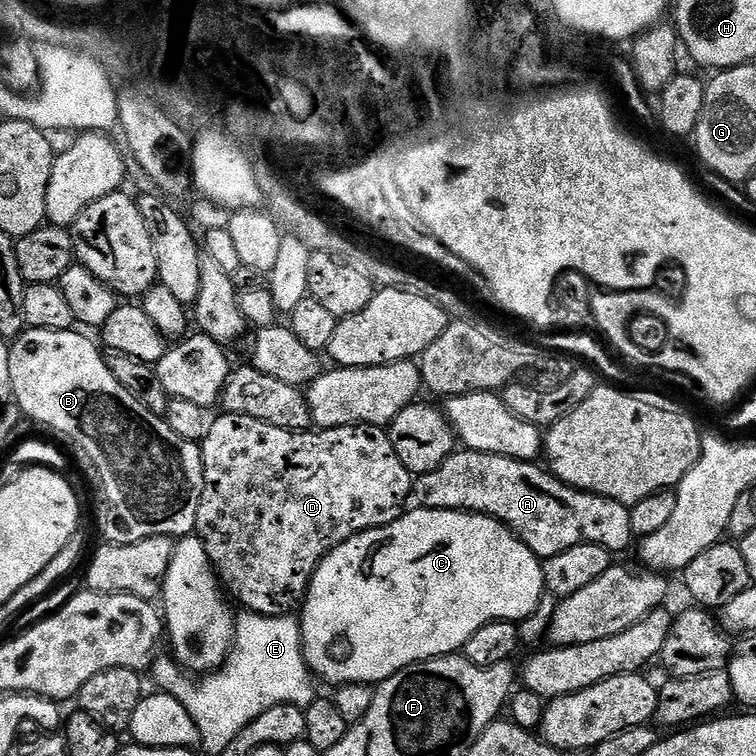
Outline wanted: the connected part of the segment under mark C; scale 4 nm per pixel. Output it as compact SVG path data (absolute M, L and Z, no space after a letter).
M413 507L405 511L397 520L381 528L371 528L351 536L342 542L333 552L329 552L312 576L308 591L302 601L299 613L300 640L304 643L304 660L307 662L313 677L325 680L331 686L342 684L366 684L378 686L389 680L404 668L412 664L421 664L423 660L433 660L439 656L450 656L459 653L464 643L482 626L495 620L519 622L525 620L536 609L540 601L545 599L544 565L541 557L535 556L527 546L517 538L500 520L492 516L479 516L477 512L455 512L454 510L430 510Z

